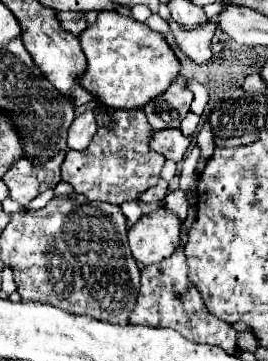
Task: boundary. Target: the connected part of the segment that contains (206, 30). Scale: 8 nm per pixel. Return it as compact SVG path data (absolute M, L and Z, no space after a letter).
M173 19L168 21L168 24L174 34L175 41L179 45L179 49L191 57L197 63L205 63L213 51L211 51L211 39L217 33L217 23L209 21L209 23L201 23L201 27L193 27L193 31L185 33L181 30Z

